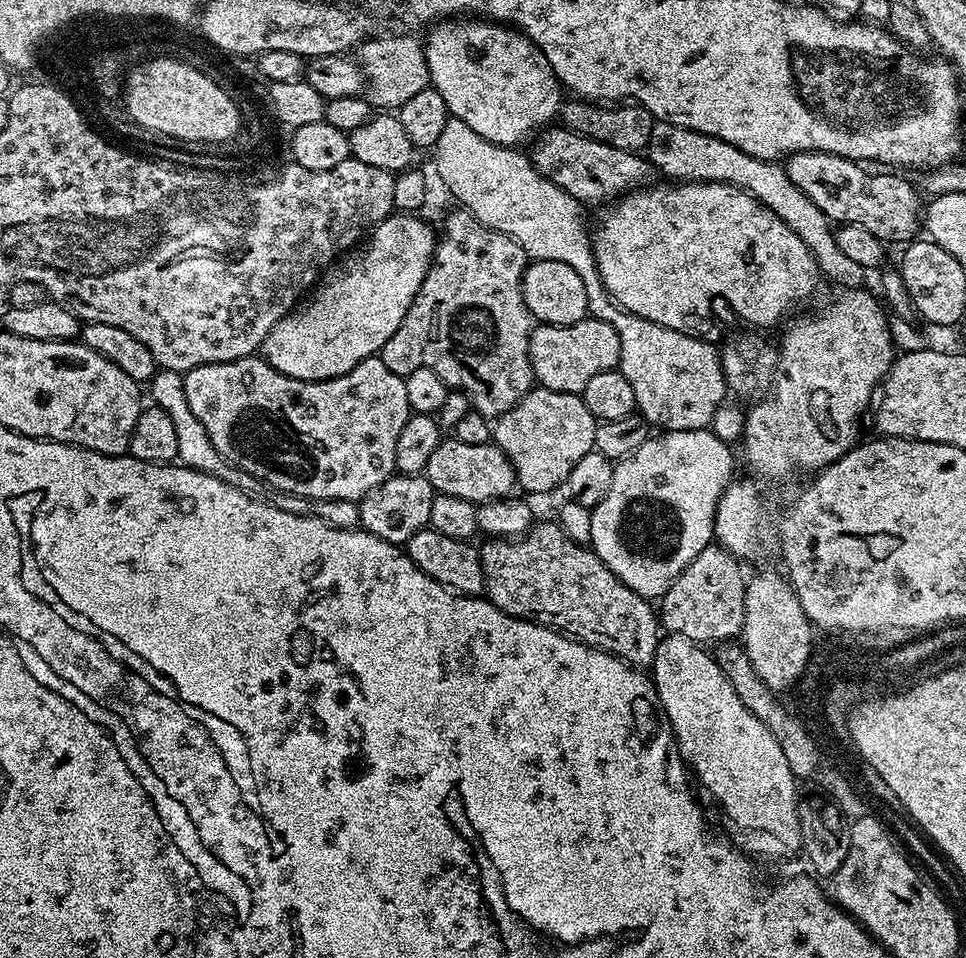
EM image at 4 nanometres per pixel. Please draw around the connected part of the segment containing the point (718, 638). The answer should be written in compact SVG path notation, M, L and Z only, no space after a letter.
M719 543L707 544L702 550L702 554L698 554L694 558L694 562L690 562L690 566L686 566L686 570L682 570L682 574L678 574L675 582L664 591L663 596L659 597L658 619L663 631L673 636L681 636L687 640L692 640L701 646L712 646L708 644L720 646L725 642L735 641L744 630L746 575L744 576L743 570L740 569L740 564L741 561L733 556L731 552L721 548Z

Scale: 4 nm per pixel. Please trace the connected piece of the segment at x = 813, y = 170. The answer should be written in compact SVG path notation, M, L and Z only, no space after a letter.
M793 152L784 164L790 182L837 225L862 226L885 242L911 241L922 228L922 196L915 183L900 176L887 176L884 170L872 173L864 168L867 167L863 163L829 152Z

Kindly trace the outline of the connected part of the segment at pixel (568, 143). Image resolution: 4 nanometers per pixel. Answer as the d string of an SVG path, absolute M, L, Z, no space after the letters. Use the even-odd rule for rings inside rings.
M567 126L556 127L549 127L535 137L536 145L530 151L530 159L533 167L546 179L564 188L566 194L572 195L582 205L603 205L626 192L645 187L653 179L654 169L641 153L606 146L606 142L578 134Z

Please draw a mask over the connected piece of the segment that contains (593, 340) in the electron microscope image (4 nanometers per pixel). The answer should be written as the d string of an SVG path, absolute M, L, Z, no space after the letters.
M585 318L573 324L537 323L530 334L530 366L535 383L555 392L583 393L594 374L619 369L618 332L610 322Z

